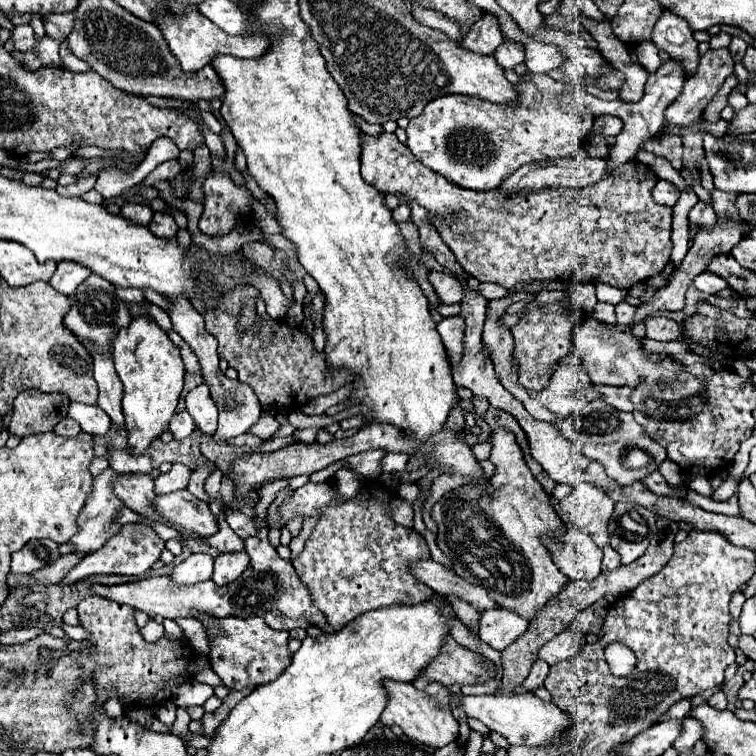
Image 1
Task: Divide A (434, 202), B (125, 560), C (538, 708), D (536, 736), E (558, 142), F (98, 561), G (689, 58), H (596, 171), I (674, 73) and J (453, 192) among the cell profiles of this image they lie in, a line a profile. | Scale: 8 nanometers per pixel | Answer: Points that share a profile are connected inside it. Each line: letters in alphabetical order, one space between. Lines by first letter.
A J
B F
C D
E
G
H
I

